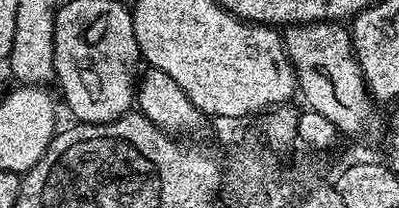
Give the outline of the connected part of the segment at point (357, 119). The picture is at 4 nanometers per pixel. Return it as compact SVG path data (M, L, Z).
M315 22L295 24L283 32L285 49L297 75L300 99L305 99L308 111L324 114L335 122L338 133L349 136L366 136L369 140L382 139L383 124L377 113L378 105L365 86L365 75L353 54L350 29L341 22Z

